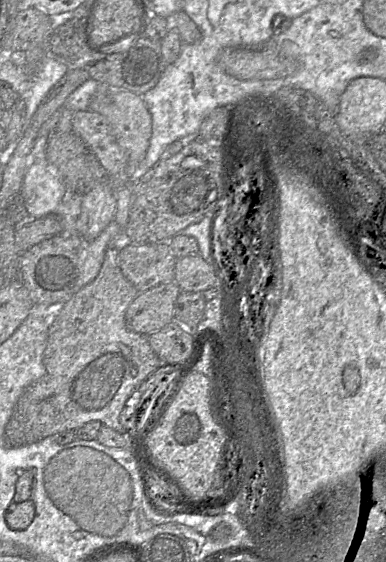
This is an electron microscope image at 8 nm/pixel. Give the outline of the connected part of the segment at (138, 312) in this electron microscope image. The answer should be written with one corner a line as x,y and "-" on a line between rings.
164,282
140,292
126,310
131,331
150,335
174,320
174,308
181,290
176,282

